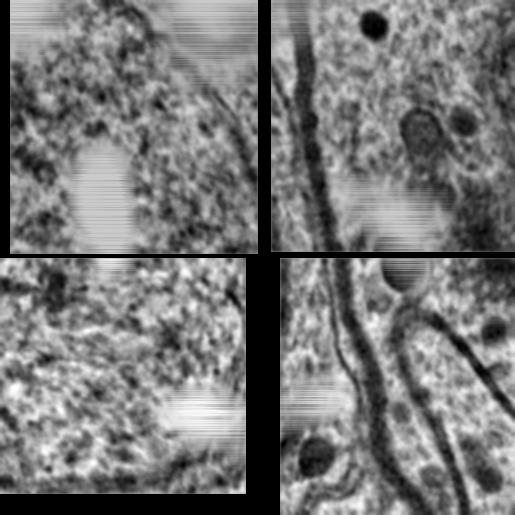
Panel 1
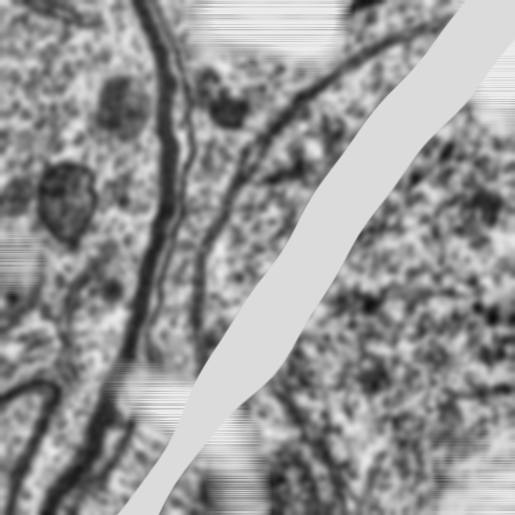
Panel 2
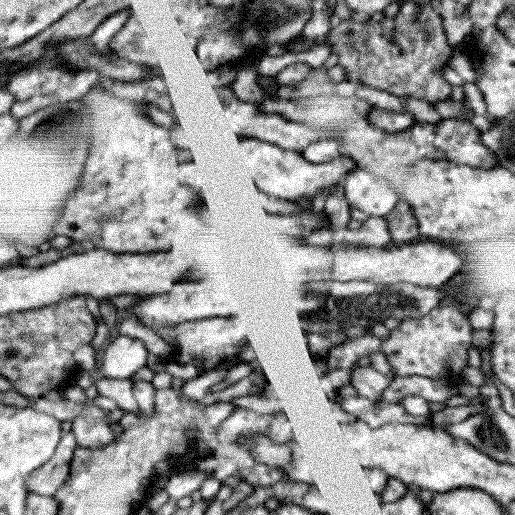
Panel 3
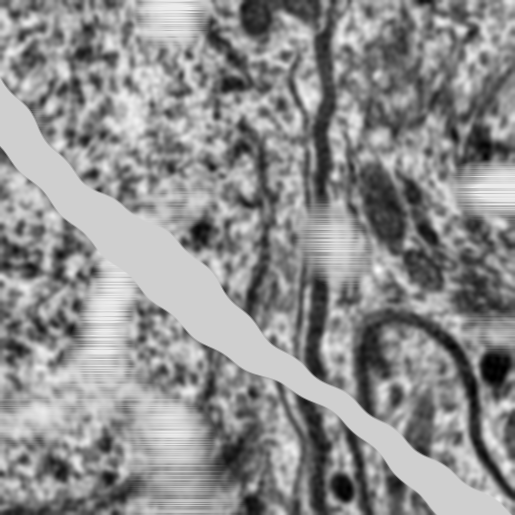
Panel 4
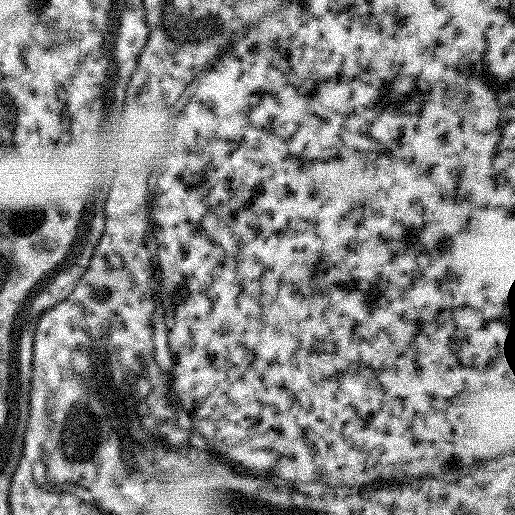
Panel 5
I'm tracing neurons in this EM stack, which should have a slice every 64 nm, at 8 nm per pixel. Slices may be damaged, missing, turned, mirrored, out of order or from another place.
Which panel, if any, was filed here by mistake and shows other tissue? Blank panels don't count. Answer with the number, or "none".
3

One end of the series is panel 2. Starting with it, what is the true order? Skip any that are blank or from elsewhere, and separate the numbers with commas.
2, 5, 1, 4

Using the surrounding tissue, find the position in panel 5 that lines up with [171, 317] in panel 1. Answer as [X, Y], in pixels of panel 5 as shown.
[238, 320]

